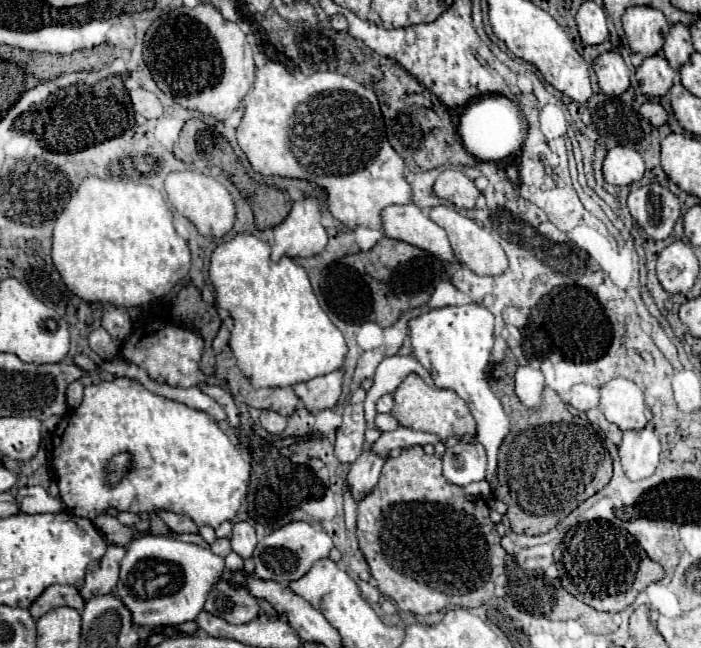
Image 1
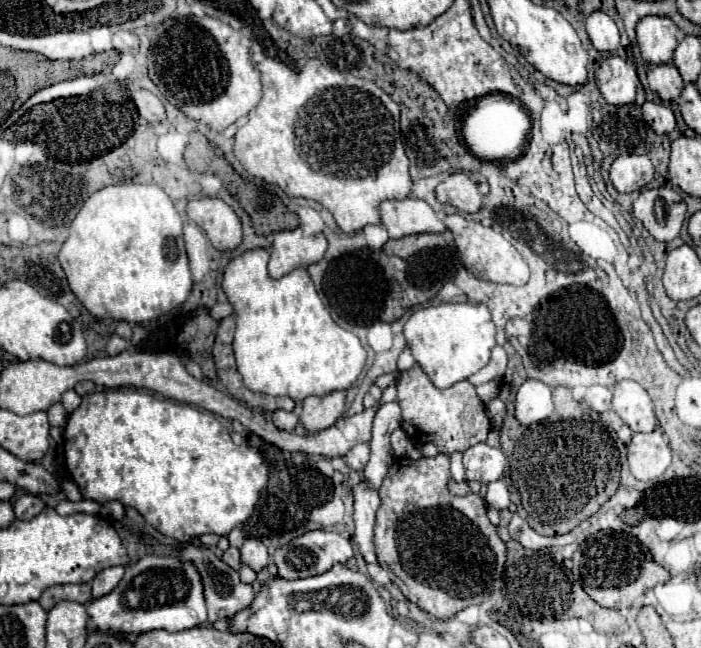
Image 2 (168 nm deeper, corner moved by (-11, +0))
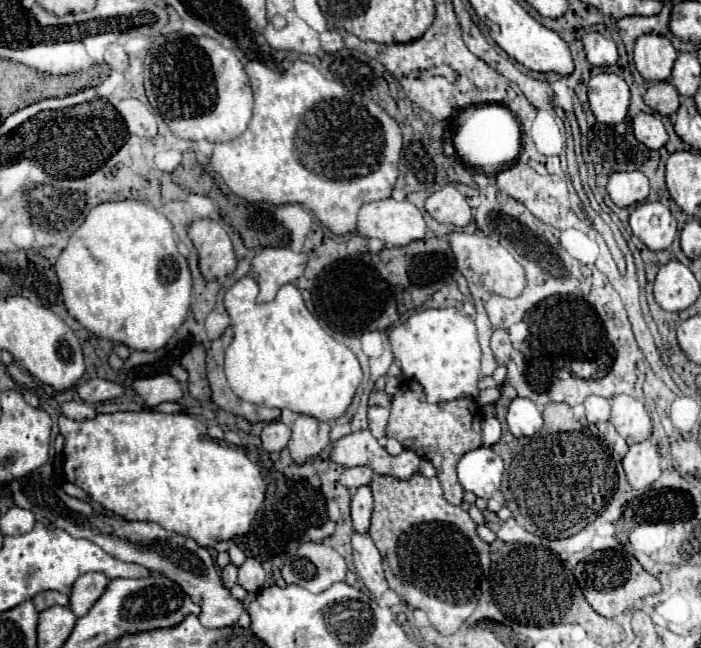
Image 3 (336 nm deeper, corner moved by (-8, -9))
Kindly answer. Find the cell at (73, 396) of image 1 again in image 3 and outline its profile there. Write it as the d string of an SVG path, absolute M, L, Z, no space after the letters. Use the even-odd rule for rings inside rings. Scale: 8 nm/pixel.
M98 377L80 383L76 391L78 391L78 397L84 403L90 403L90 405L104 403L104 401L110 401L110 399L122 395L122 387L120 385L116 385L112 381L106 381L106 379L98 379Z

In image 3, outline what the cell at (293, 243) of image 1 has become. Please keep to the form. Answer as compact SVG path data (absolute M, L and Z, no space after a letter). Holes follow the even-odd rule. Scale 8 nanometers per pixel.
M264 247L252 259L252 271L260 283L258 301L272 301L282 285L294 283L304 273L306 265L306 253L296 253L290 247Z

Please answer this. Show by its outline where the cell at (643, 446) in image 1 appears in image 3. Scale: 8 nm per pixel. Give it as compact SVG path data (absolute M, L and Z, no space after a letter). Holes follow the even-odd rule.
M652 441L636 443L628 449L622 459L628 483L636 489L636 481L656 481L660 477L660 453L658 445Z

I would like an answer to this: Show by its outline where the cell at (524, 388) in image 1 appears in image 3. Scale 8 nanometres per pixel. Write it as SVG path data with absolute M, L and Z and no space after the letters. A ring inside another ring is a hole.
M516 397L510 403L506 421L508 421L508 429L512 431L514 437L530 437L536 431L540 431L544 425L542 411L538 409L538 405L524 397Z

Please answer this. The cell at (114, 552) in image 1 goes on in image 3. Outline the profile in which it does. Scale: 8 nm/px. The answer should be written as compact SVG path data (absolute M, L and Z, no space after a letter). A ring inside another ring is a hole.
M86 573L84 577L76 579L76 585L70 593L70 609L76 613L76 617L82 617L90 611L94 601L98 601L106 591L108 583L110 579L104 573Z

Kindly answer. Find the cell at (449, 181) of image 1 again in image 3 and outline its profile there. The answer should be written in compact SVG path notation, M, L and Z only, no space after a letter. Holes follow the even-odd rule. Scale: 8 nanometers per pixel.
M446 185L430 195L426 199L426 211L436 221L454 223L458 227L464 227L472 221L472 209L468 205L468 199L454 185Z

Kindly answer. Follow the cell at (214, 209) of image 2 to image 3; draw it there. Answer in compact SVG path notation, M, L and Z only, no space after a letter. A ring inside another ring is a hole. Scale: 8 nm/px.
M198 219L188 227L188 237L192 239L200 255L200 271L206 279L230 275L236 269L236 257L232 249L230 235L214 219Z

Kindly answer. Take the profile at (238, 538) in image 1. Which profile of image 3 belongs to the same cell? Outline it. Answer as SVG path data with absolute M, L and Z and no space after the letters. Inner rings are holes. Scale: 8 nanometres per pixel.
M248 557L240 567L238 567L238 583L248 591L248 593L258 593L264 585L264 569L260 561L254 557Z

